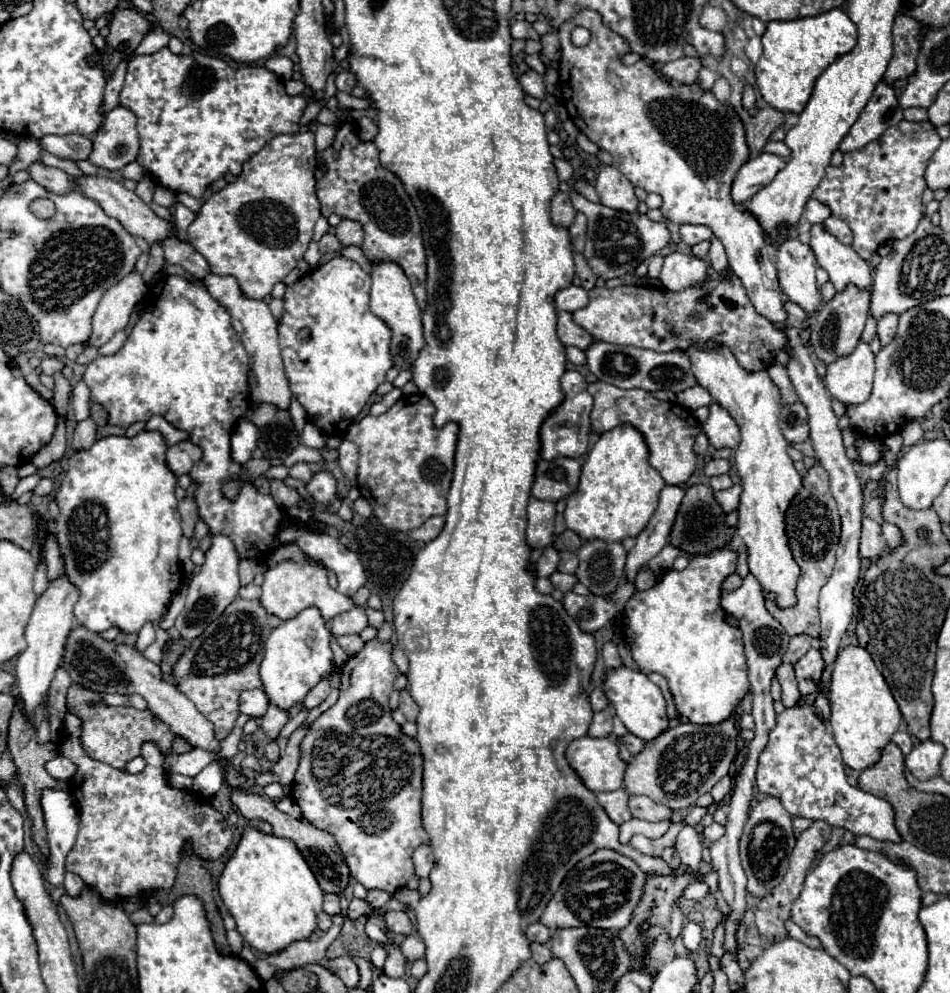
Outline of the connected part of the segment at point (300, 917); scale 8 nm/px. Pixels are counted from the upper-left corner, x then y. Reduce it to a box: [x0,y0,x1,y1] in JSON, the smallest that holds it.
[217,825,323,951]

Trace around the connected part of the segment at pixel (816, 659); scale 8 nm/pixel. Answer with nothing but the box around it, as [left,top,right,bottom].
[795,649,825,695]

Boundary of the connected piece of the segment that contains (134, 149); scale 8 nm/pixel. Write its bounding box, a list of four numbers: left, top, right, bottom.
[89,107,139,171]

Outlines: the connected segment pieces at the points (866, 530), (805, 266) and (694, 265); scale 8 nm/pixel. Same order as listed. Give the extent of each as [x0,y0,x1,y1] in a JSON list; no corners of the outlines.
[[859,517,885,559],[777,237,821,315],[659,253,707,291]]

